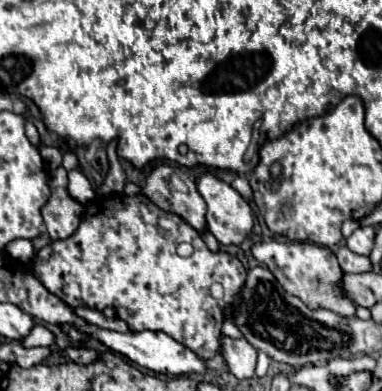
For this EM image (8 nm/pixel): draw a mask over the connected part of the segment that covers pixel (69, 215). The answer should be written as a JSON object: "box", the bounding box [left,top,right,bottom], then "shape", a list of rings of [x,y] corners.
{"box":[43,167,83,241],"shape":[[[59,167],[51,173],[51,199],[43,207],[43,219],[45,227],[49,231],[49,237],[53,241],[71,237],[83,215],[83,205],[73,201],[67,193],[67,171],[65,167]]]}

